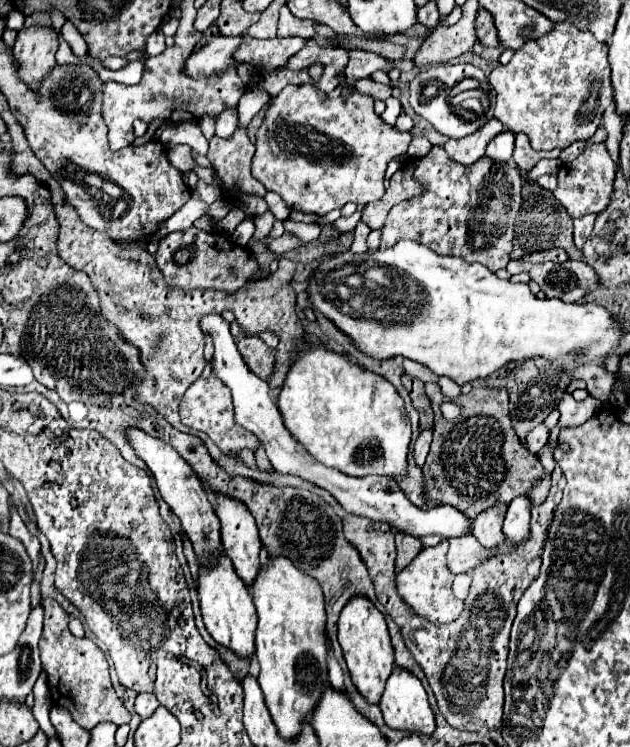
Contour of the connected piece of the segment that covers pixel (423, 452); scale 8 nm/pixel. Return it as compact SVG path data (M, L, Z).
M423 430L413 446L413 458L417 462L417 466L423 466L425 464L425 458L427 458L427 452L429 452L429 444L431 444L431 430Z

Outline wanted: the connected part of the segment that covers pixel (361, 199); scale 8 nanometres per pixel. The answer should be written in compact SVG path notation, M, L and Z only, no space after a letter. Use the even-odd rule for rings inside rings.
M289 84L275 98L269 100L263 124L257 130L257 150L253 156L251 174L267 190L277 192L289 208L325 216L335 208L343 208L347 202L365 206L379 200L385 192L383 178L387 162L399 154L405 154L409 142L411 134L399 132L395 126L385 124L373 110L373 98L361 96L357 90L353 90L347 100L343 100L327 98L319 92L319 88L311 84Z

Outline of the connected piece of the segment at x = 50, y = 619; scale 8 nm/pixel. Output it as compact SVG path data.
M53 598L41 600L41 606L45 610L45 620L43 620L43 634L39 640L39 652L41 652L43 670L49 676L49 690L55 704L67 708L73 720L87 730L93 730L101 722L111 722L115 726L129 724L131 714L117 698L111 686L107 660L101 648L95 642L75 638L69 632L71 616Z

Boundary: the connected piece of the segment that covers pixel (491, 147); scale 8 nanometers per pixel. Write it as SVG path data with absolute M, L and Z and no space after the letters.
M505 130L499 136L495 136L489 144L487 144L487 156L499 162L505 162L511 158L513 154L513 142L515 142L515 134Z

